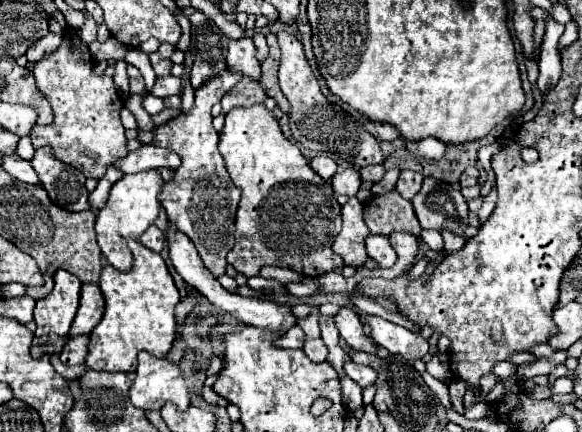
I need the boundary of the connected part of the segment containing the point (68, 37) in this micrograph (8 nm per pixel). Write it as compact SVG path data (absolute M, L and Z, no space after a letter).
M65 30L59 48L35 64L33 76L37 88L51 102L55 122L49 126L33 126L31 142L35 148L51 146L61 162L81 170L87 178L101 180L105 170L127 154L127 138L119 120L123 100L113 86L113 78L109 74L97 76L91 64L93 56L77 30Z

